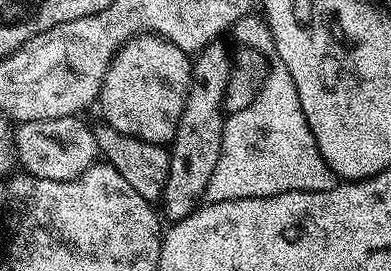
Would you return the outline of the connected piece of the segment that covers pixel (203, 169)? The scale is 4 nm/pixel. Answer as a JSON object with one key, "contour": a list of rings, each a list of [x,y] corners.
{"contour":[[[220,39],[213,41],[200,50],[192,62],[192,86],[188,88],[188,102],[178,123],[176,138],[170,143],[170,175],[162,198],[162,213],[169,222],[181,221],[204,201],[206,183],[210,183],[210,175],[214,175],[214,167],[218,167],[218,155],[222,155],[226,120],[224,96],[234,58],[224,43]]]}

